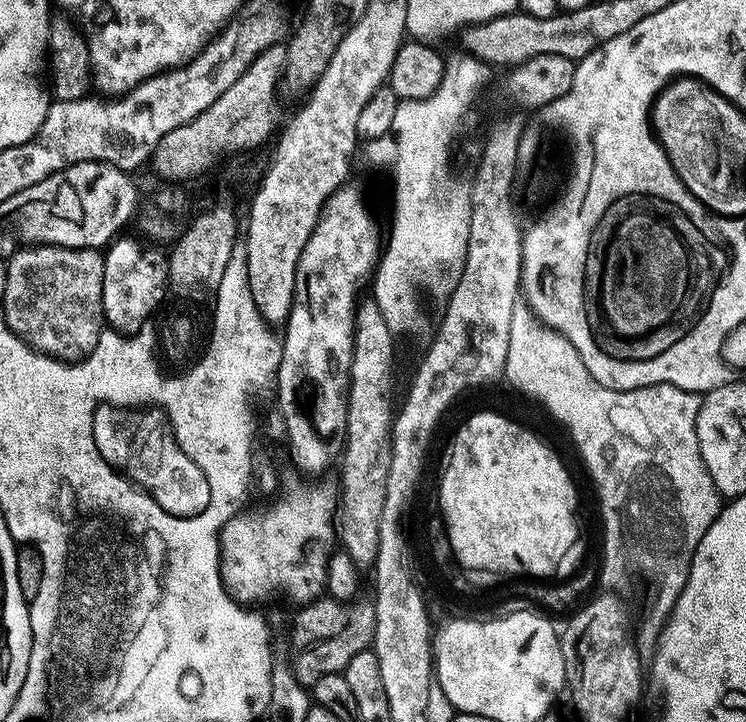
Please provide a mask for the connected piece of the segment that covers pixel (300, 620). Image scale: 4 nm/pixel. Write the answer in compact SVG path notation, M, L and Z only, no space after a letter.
M317 598L305 604L292 620L292 662L290 669L298 682L311 686L322 674L343 672L354 654L367 652L376 639L376 610L371 603L341 602Z

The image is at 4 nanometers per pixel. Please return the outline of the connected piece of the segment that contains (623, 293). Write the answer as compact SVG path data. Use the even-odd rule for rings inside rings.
M631 211L631 214L619 224L614 236L603 256L603 266L600 273L602 279L602 294L600 294L601 311L607 327L624 336L626 340L636 340L647 337L654 332L665 312L674 308L675 302L681 300L688 287L686 272L688 254L677 234L664 222L656 217Z

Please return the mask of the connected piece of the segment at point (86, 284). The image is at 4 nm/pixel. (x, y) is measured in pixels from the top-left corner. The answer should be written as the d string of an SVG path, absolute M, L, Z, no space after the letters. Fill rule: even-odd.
M41 244L39 246L21 247L21 252L16 252L12 257L6 260L8 273L6 274L6 290L2 293L4 300L4 312L2 319L8 323L8 329L16 335L19 340L24 340L33 348L35 352L41 352L43 356L52 356L56 360L65 362L75 362L85 360L98 346L100 333L105 331L106 321L104 319L104 307L102 306L102 282L104 281L104 257L97 249L94 248L63 248L53 244Z

